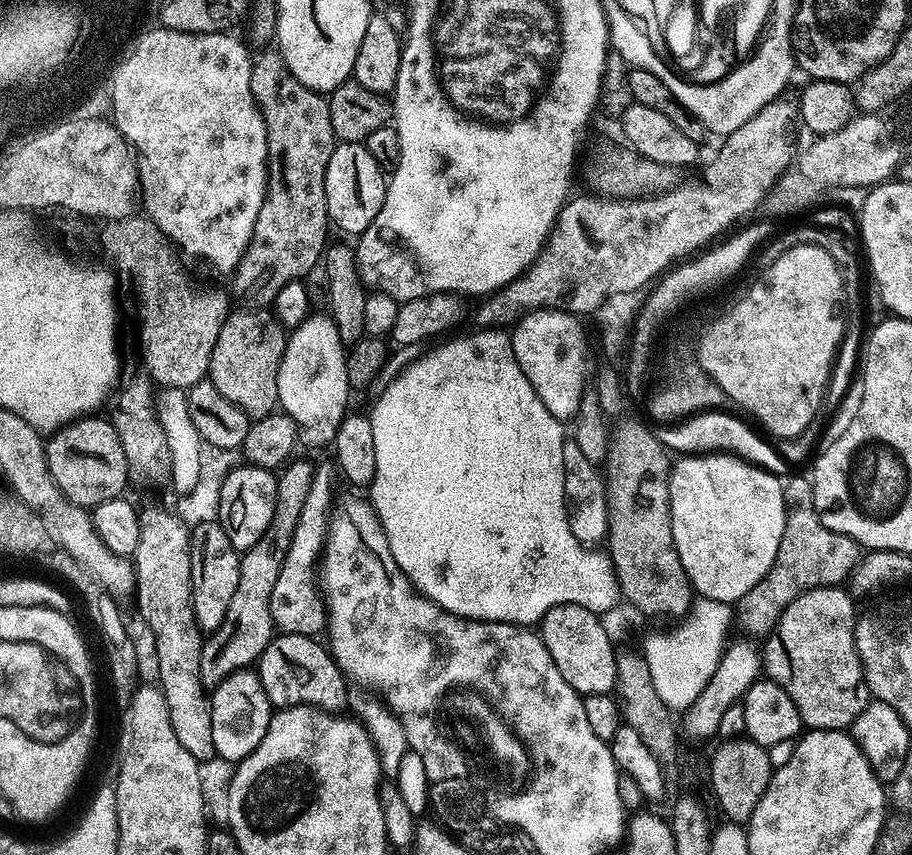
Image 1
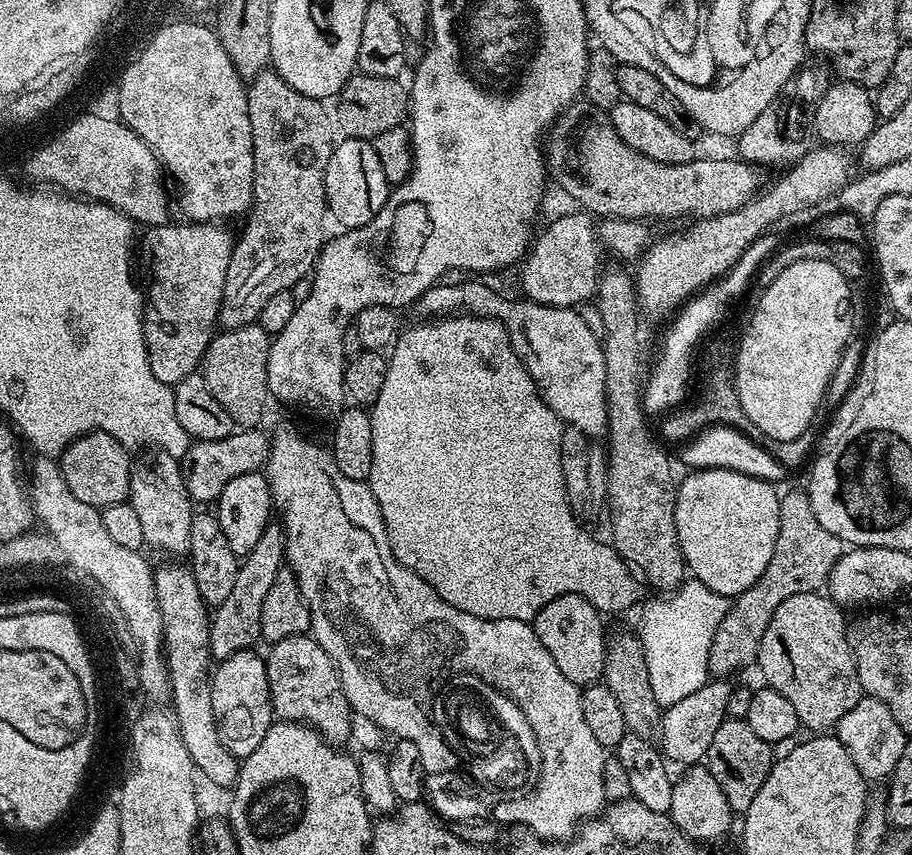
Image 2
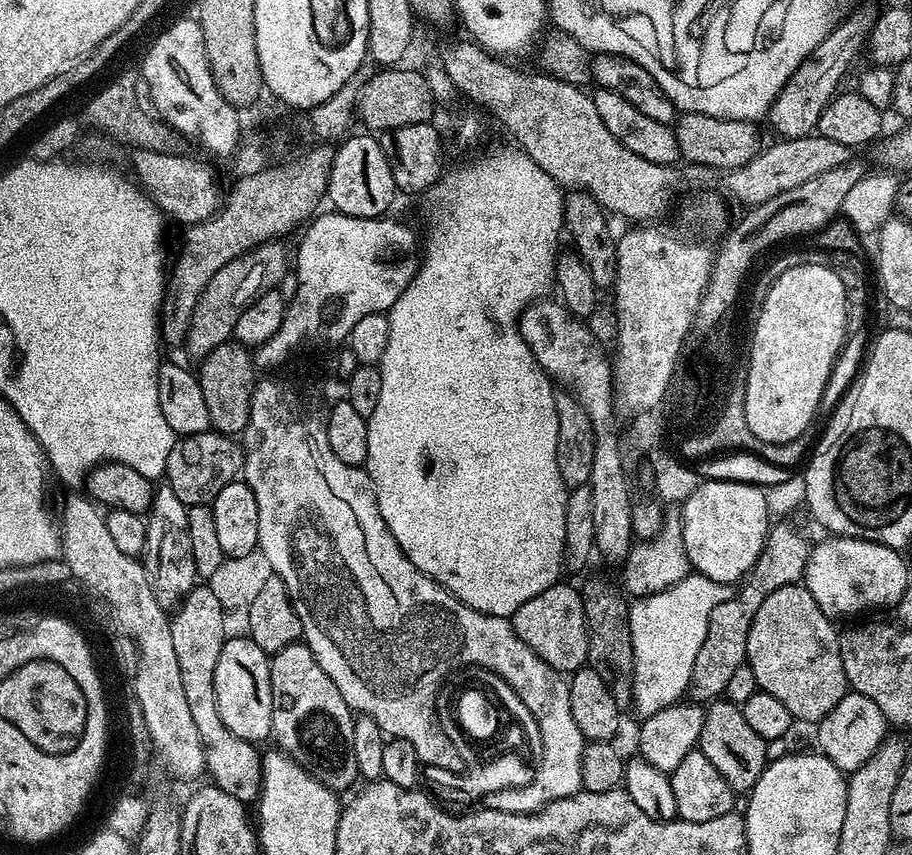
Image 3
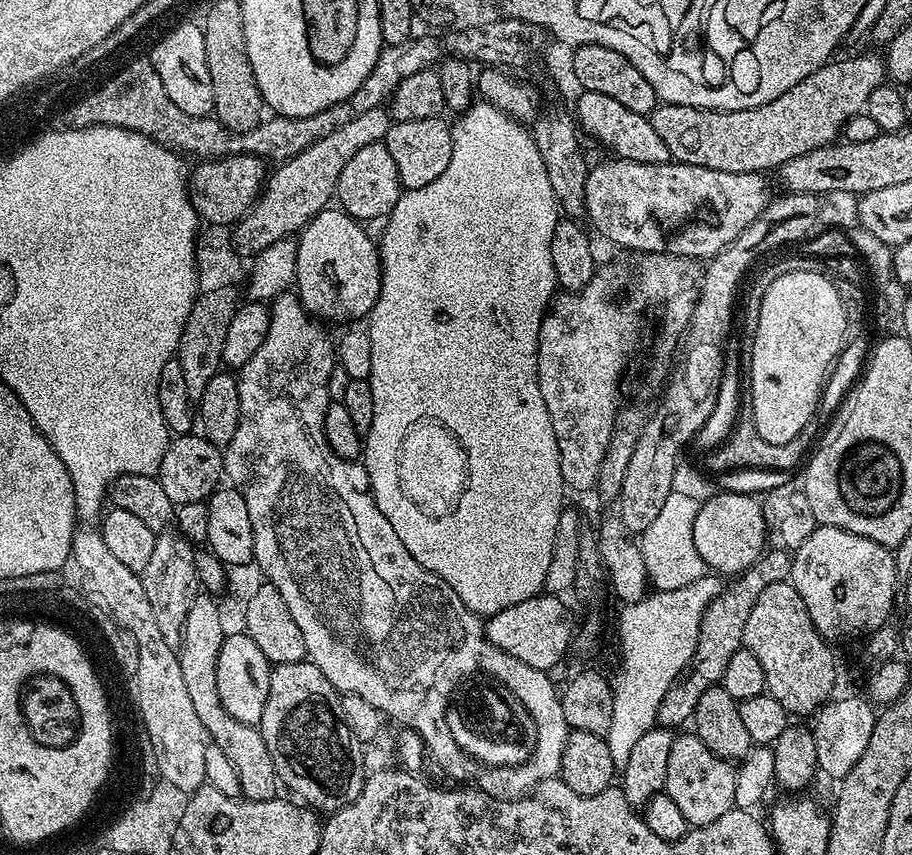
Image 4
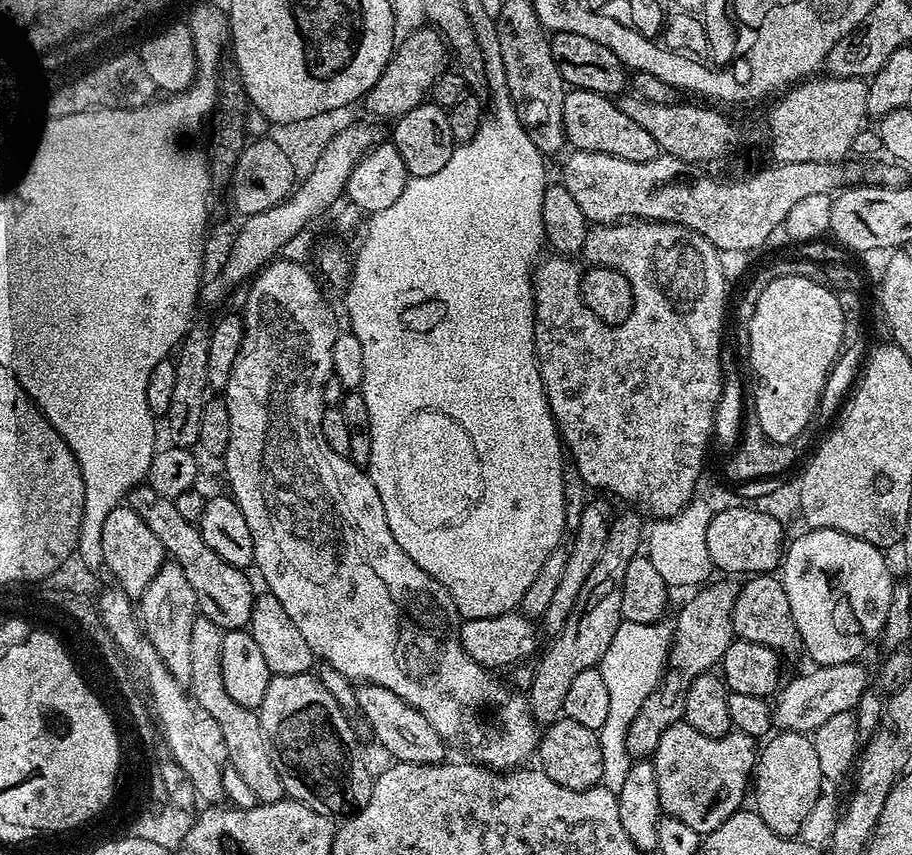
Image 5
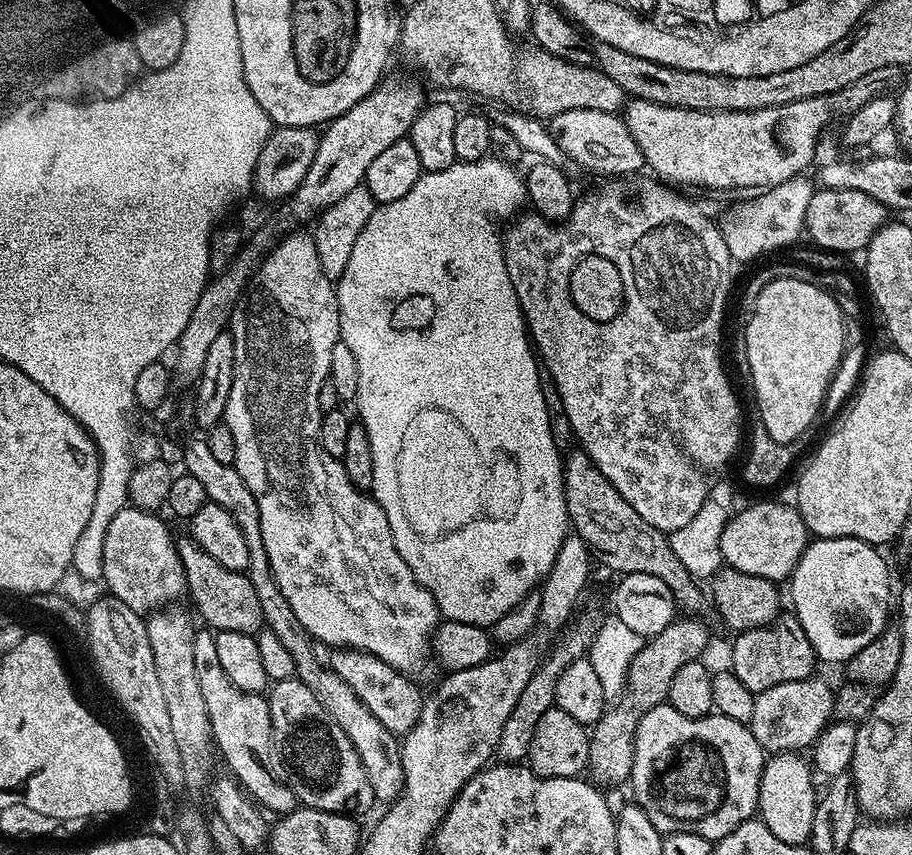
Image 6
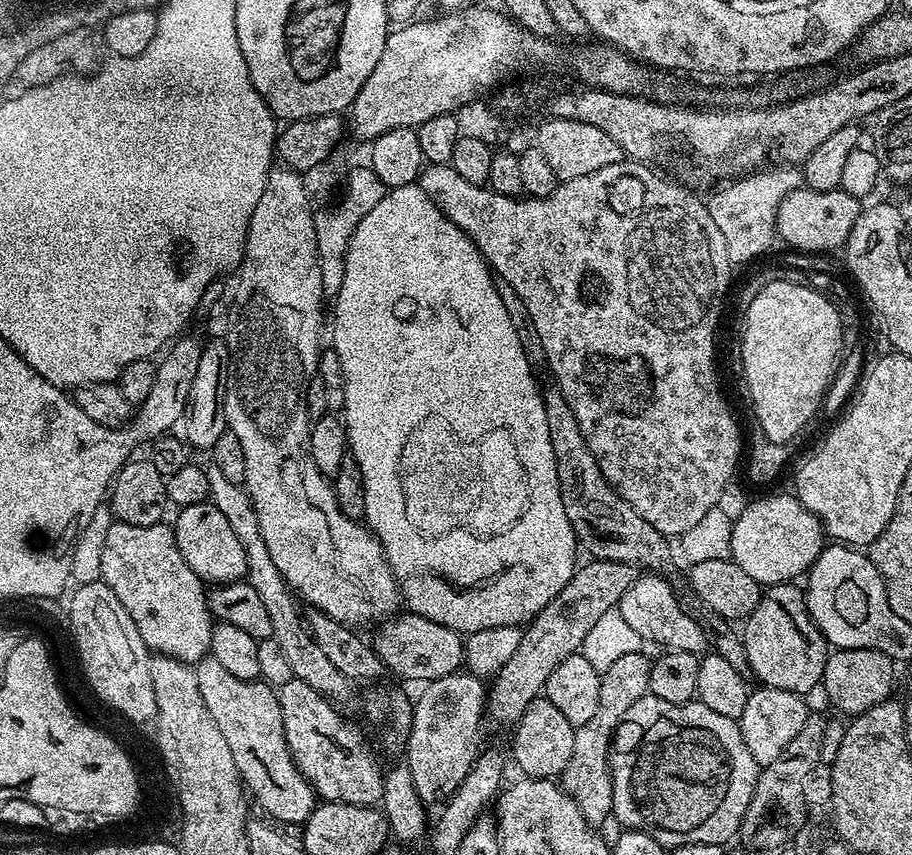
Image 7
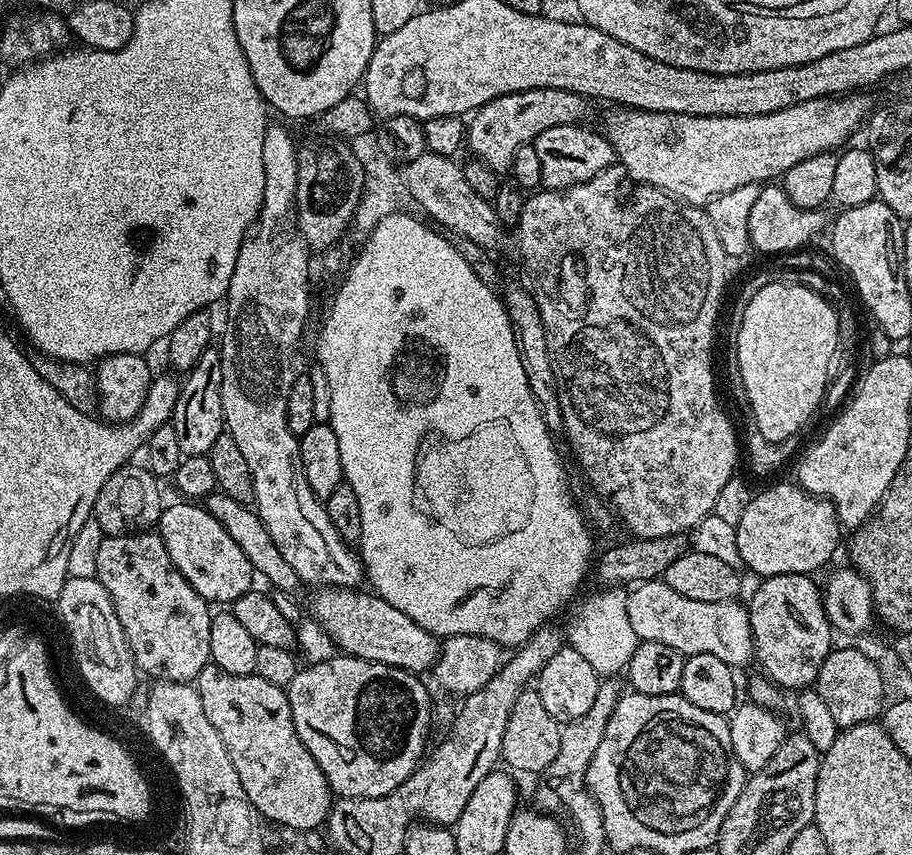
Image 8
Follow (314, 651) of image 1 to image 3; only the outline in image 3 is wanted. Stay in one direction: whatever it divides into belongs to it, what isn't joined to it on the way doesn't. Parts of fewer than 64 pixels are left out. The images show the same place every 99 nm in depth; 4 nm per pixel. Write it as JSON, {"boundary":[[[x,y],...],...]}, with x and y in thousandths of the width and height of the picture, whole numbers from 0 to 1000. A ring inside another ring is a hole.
{"boundary":[[[326,751],[305,760],[297,768],[297,774],[296,802],[300,816],[297,864],[303,865],[302,874],[313,880],[318,887],[326,889],[339,905],[349,910],[349,915],[353,915],[370,929],[377,929],[377,925],[395,908],[393,891],[388,891],[388,849],[390,844],[379,816],[371,812],[371,802],[362,798],[357,784],[349,779],[349,770],[344,770],[344,765],[332,751]]]}

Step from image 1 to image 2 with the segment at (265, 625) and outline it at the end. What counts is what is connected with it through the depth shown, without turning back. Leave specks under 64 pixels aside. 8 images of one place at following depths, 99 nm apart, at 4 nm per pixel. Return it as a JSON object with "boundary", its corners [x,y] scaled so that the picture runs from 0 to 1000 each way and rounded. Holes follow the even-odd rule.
{"boundary":[[[295,611],[287,629],[283,629],[279,643],[274,643],[262,656],[263,665],[257,676],[257,685],[248,704],[236,708],[230,720],[230,756],[234,773],[240,774],[252,770],[258,763],[271,763],[277,757],[280,749],[286,747],[285,729],[287,727],[287,704],[292,704],[292,695],[296,685],[300,685],[300,676],[313,663],[311,634],[314,623],[310,612]]]}

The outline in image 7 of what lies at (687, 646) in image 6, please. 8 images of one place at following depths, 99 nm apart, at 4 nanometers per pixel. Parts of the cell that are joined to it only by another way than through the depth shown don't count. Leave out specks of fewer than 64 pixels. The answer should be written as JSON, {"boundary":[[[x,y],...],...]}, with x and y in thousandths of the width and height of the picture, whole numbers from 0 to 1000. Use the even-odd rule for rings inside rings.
{"boundary":[[[705,761],[682,765],[678,774],[669,774],[667,781],[658,786],[658,806],[656,807],[656,830],[647,844],[632,851],[629,863],[630,882],[628,890],[647,905],[651,903],[651,922],[662,929],[670,927],[671,902],[667,899],[667,881],[671,877],[671,861],[675,850],[682,844],[686,830],[700,821],[711,809],[711,789],[715,782],[715,772],[706,768]]]}

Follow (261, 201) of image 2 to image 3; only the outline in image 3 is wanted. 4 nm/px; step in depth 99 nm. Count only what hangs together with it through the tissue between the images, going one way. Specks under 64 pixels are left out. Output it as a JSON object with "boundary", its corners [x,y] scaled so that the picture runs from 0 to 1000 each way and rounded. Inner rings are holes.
{"boundary":[[[311,283],[285,285],[279,292],[248,306],[226,335],[213,360],[213,372],[208,374],[208,386],[201,400],[201,406],[215,423],[228,416],[239,405],[255,396],[254,387],[261,381],[261,372],[283,347],[306,338],[314,324],[318,322],[318,290]]]}

